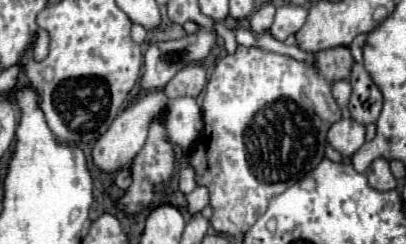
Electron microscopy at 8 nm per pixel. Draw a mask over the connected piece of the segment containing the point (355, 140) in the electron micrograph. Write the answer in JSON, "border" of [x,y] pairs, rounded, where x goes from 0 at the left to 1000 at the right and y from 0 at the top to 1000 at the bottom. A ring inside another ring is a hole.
{"border":[[[842,484],[813,516],[808,582],[842,639],[867,639],[897,590],[897,516],[872,492]]]}

